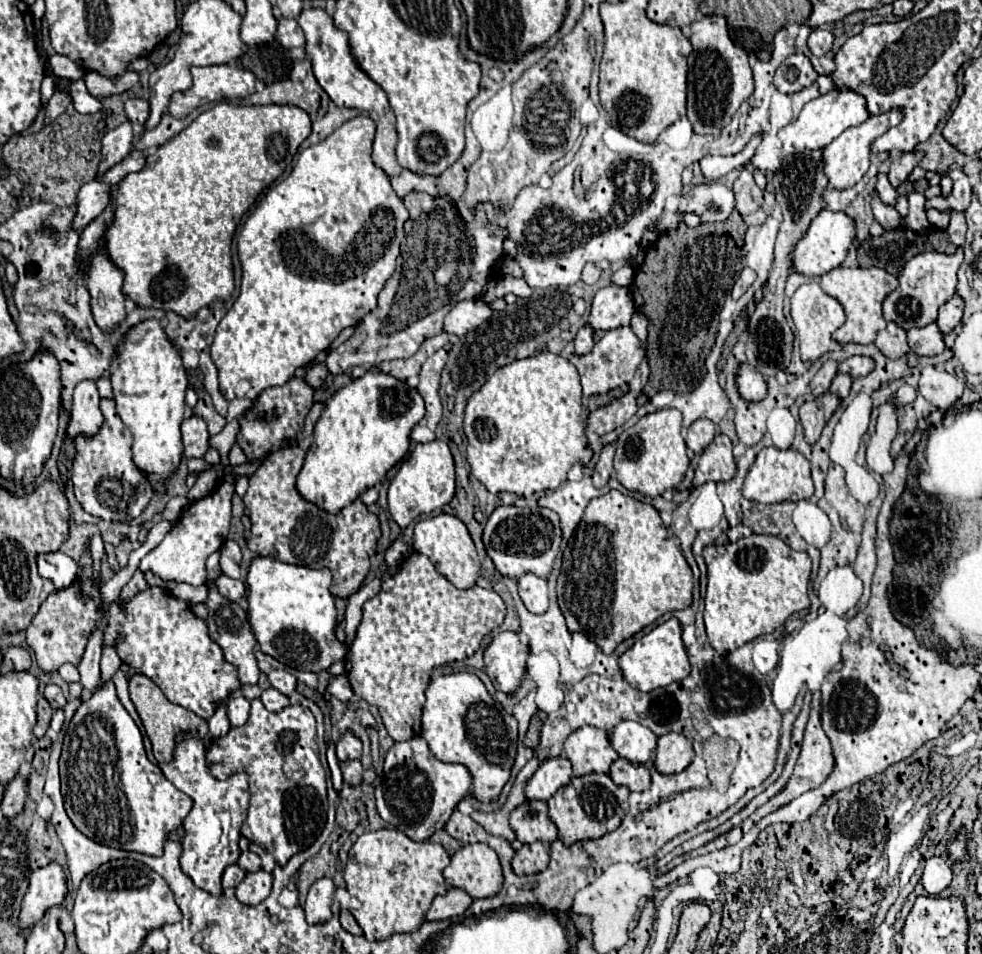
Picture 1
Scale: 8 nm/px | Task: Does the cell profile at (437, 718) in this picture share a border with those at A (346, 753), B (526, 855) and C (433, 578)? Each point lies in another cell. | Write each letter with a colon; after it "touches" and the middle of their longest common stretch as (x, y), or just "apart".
A: apart
B: apart
C: touches (423, 706)

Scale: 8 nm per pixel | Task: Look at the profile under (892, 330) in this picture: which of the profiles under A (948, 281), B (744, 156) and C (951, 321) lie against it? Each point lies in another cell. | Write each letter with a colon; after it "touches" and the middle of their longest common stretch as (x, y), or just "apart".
A: touches (898, 325)
B: apart
C: apart

